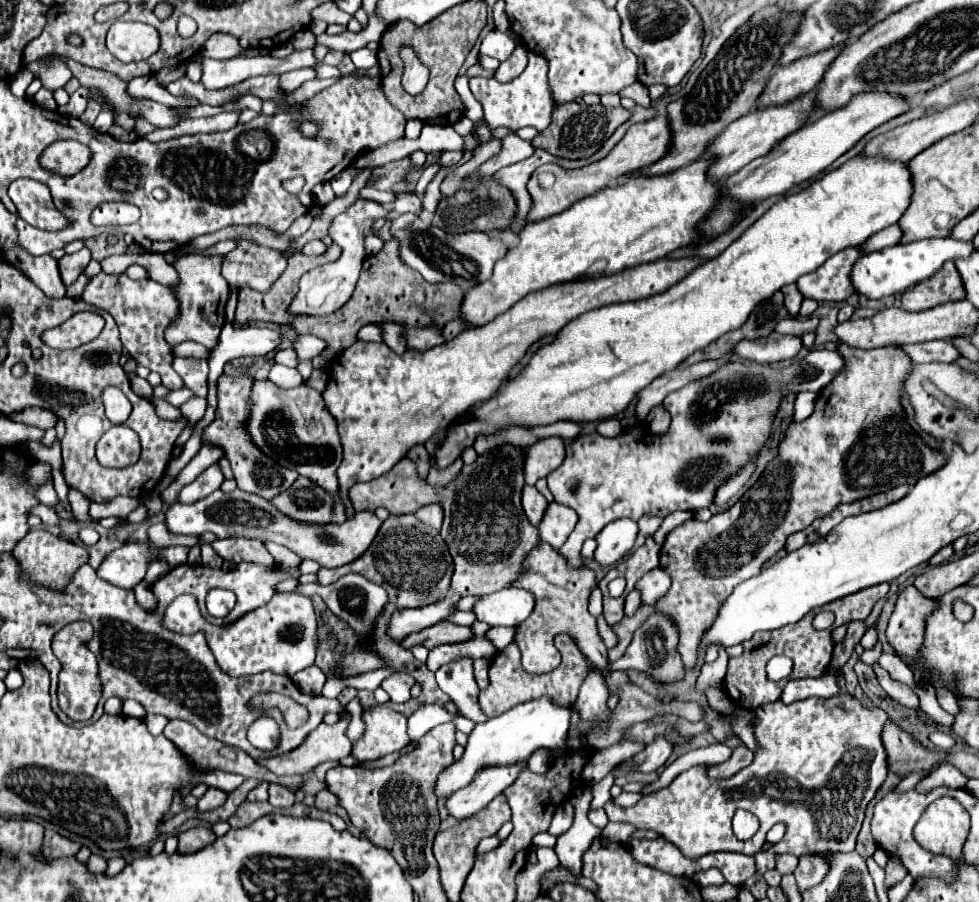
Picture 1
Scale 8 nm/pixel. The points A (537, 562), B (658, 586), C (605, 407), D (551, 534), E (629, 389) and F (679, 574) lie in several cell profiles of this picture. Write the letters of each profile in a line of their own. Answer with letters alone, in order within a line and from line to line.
A
B
C E
D
F

